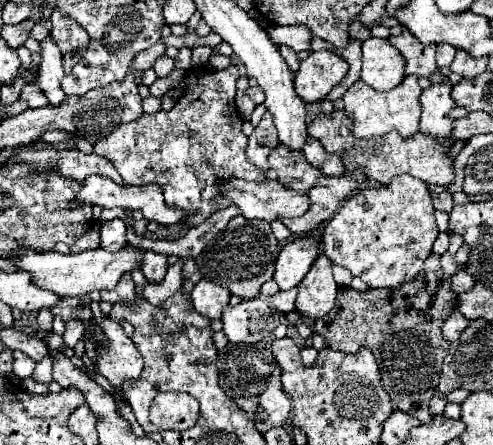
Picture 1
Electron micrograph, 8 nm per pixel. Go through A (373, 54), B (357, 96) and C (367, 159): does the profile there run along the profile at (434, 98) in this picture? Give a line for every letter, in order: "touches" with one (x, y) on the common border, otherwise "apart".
A: apart
B: touches (420, 110)
C: touches (434, 137)

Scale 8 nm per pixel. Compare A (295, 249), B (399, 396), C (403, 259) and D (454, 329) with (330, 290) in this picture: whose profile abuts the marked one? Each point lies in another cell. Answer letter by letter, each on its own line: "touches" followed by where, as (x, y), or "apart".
A: touches (310, 268)
B: touches (333, 305)
C: touches (327, 257)
D: apart

